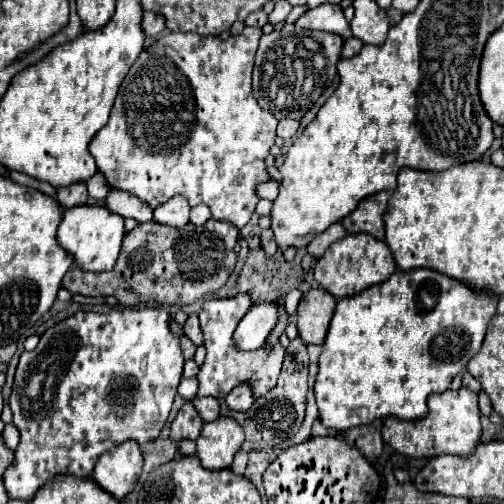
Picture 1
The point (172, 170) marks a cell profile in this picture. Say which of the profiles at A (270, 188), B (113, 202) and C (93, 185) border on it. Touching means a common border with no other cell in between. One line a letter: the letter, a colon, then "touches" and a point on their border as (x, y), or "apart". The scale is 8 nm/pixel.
A: touches (256, 185)
B: touches (133, 195)
C: touches (104, 179)

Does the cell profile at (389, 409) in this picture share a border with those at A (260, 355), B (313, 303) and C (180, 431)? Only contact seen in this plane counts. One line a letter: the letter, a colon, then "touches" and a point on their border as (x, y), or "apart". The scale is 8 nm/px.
A: apart
B: touches (329, 324)
C: apart

